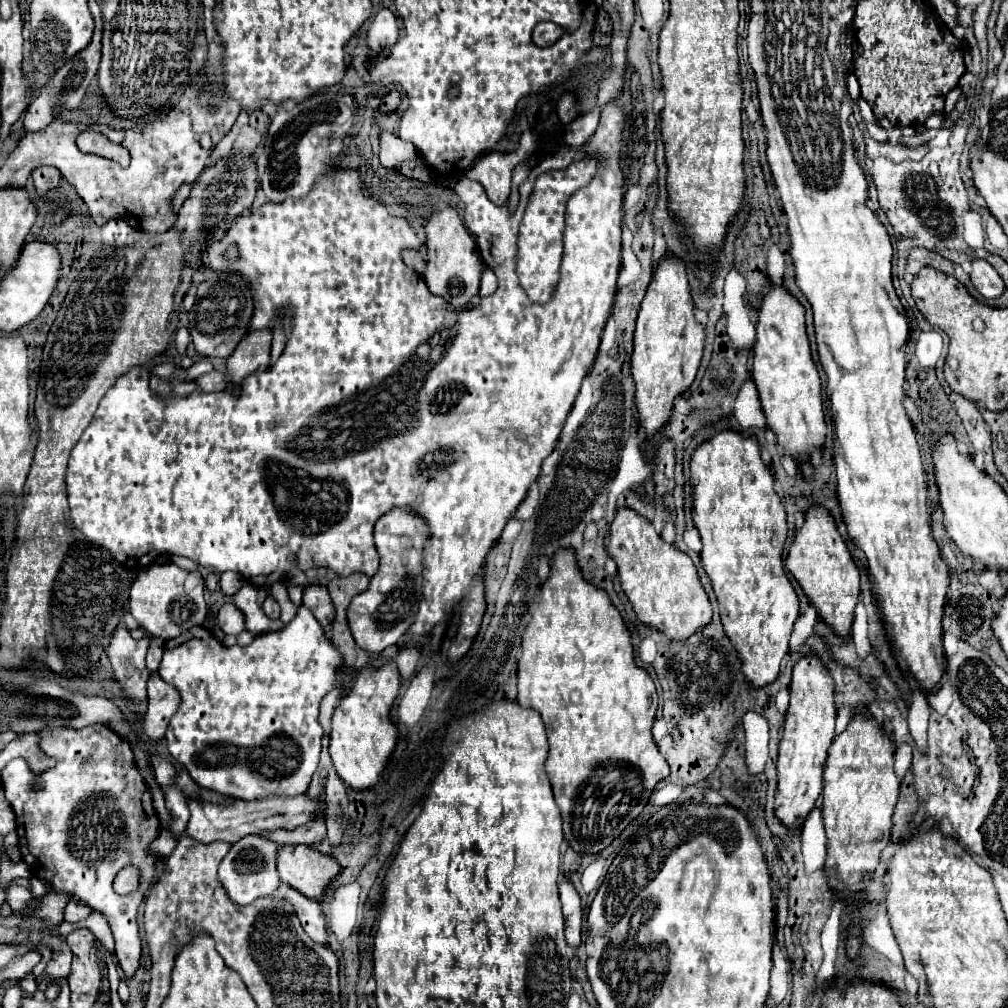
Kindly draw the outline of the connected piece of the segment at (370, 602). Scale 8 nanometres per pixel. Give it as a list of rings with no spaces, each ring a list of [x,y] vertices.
[[[393,509],[375,523],[375,545],[381,557],[377,575],[371,579],[367,591],[353,597],[347,609],[347,621],[351,635],[359,649],[369,655],[379,655],[383,649],[395,645],[403,633],[411,627],[421,603],[423,575],[421,555],[427,543],[427,525],[423,519],[407,513],[405,509]]]

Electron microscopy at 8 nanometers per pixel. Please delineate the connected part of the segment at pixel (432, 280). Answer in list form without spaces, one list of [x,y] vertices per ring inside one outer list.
[[[445,207],[429,219],[425,225],[427,233],[427,267],[423,271],[423,281],[427,283],[429,291],[433,295],[443,297],[447,303],[451,303],[455,309],[467,307],[469,301],[479,293],[479,281],[481,273],[485,271],[485,263],[479,255],[479,249],[475,249],[475,239],[463,225],[461,217],[453,207]]]

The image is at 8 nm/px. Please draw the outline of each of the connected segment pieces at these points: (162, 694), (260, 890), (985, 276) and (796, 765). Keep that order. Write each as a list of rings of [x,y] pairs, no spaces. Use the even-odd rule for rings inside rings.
[[[157,673],[149,675],[147,693],[149,693],[149,709],[143,719],[143,733],[151,743],[157,745],[163,741],[169,719],[179,707],[179,693],[171,685],[163,683]]]
[[[243,837],[235,845],[231,845],[231,851],[225,855],[225,859],[219,865],[219,879],[223,887],[227,889],[227,895],[237,905],[249,905],[257,897],[267,897],[277,891],[281,885],[281,879],[277,875],[277,851],[281,845],[263,839],[263,837]]]
[[[973,259],[971,261],[971,271],[969,271],[969,279],[973,283],[973,287],[985,297],[985,299],[995,299],[1005,291],[1003,279],[999,277],[999,273],[985,261],[985,259]]]
[[[803,657],[795,665],[789,689],[791,701],[785,715],[777,759],[775,817],[781,821],[781,825],[795,831],[803,827],[823,791],[823,761],[827,759],[827,751],[835,737],[837,709],[833,703],[833,679],[819,657]]]

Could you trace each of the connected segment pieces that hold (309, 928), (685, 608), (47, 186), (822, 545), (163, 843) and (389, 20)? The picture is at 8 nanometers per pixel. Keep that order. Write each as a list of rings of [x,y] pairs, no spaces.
[[[283,887],[283,897],[291,901],[295,907],[295,913],[305,929],[305,933],[319,945],[327,945],[327,921],[317,901],[307,899],[299,891],[293,891],[291,887]]]
[[[619,509],[611,523],[611,535],[605,541],[605,545],[607,545],[609,557],[619,567],[621,589],[629,597],[633,611],[643,625],[665,633],[665,637],[669,637],[673,641],[685,641],[693,633],[697,633],[699,629],[703,629],[711,623],[711,605],[709,605],[707,593],[701,587],[701,581],[699,581],[699,575],[697,575],[697,569],[695,569],[691,557],[685,555],[683,551],[675,549],[673,545],[665,543],[645,517],[639,517],[631,509]]]
[[[39,167],[33,171],[33,181],[35,181],[37,193],[45,195],[61,187],[61,173],[55,167]]]
[[[813,505],[805,513],[805,523],[795,535],[785,559],[787,571],[795,577],[809,603],[817,609],[819,619],[841,639],[851,635],[851,623],[855,619],[855,605],[859,603],[859,569],[851,559],[851,553],[841,539],[833,517],[819,505]]]
[[[161,829],[161,831],[159,831],[157,841],[155,841],[155,843],[151,843],[151,845],[149,845],[149,849],[151,849],[153,853],[157,853],[157,855],[165,855],[165,857],[167,857],[167,855],[175,849],[175,837],[173,837],[169,831]]]
[[[385,7],[377,9],[373,23],[367,31],[369,57],[375,57],[375,55],[391,49],[395,45],[397,37],[399,37],[399,29],[397,29],[397,23],[395,23],[395,15]]]

